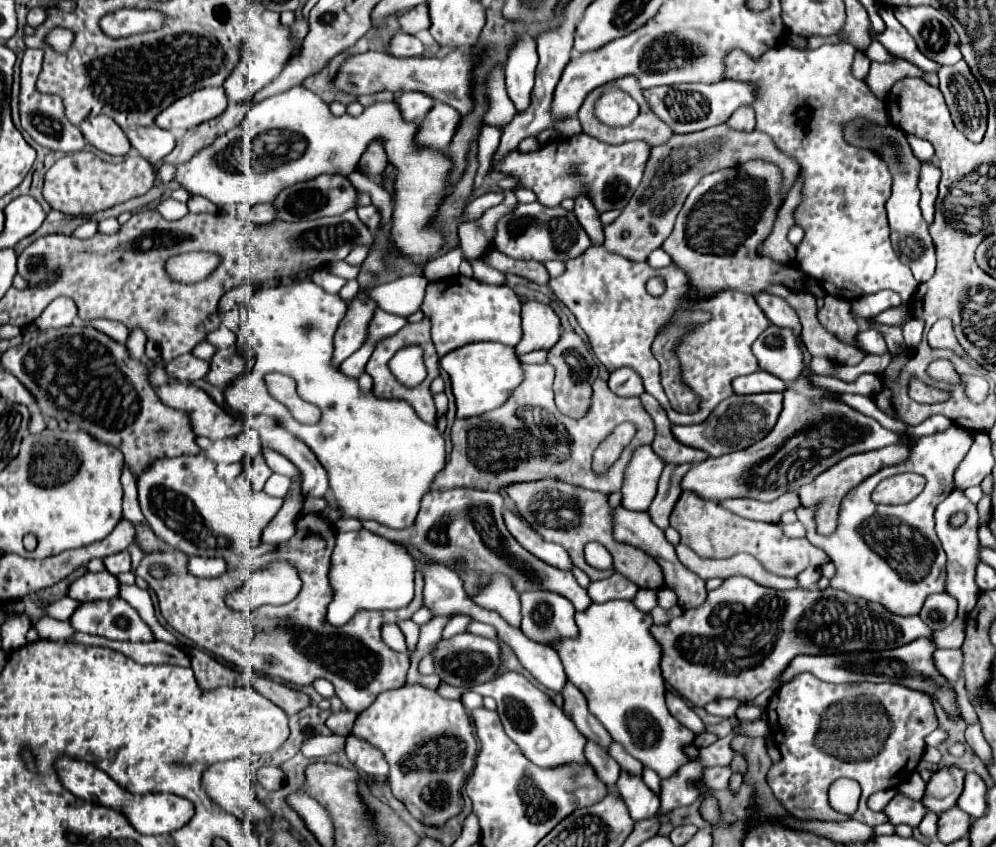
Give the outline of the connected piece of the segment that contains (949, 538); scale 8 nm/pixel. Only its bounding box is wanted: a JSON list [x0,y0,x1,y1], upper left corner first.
[935,489,979,619]

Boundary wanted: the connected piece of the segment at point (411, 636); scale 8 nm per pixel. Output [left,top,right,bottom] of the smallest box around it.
[399,621,419,653]

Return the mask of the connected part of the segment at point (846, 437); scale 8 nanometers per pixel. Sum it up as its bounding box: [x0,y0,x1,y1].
[681,379,917,501]

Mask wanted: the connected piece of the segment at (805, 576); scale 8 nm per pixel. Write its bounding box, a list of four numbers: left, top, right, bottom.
[797,567,821,589]

